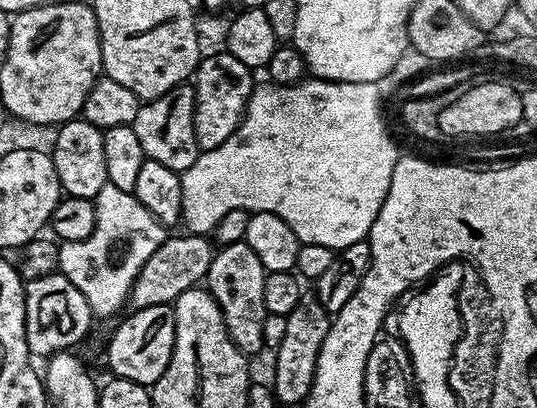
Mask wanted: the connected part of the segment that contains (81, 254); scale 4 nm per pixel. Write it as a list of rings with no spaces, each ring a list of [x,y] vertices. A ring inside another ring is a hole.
[[[106,183],[104,189],[98,193],[95,206],[97,224],[91,237],[83,241],[61,243],[57,248],[57,265],[60,273],[65,275],[71,281],[71,285],[75,285],[86,298],[94,316],[101,317],[101,315],[113,315],[121,306],[126,306],[133,282],[147,259],[167,238],[167,231],[157,219],[151,217],[151,213],[147,213],[147,209],[143,209],[143,205],[135,198],[132,191],[115,189],[115,185],[110,183]]]

